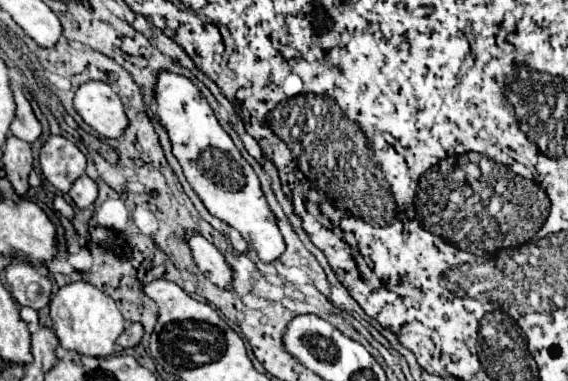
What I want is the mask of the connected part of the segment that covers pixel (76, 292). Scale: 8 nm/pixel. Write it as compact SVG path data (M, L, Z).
M72 282L62 286L50 300L50 318L54 332L66 350L76 350L84 356L110 356L116 350L116 338L124 332L124 316L116 302L90 282Z

